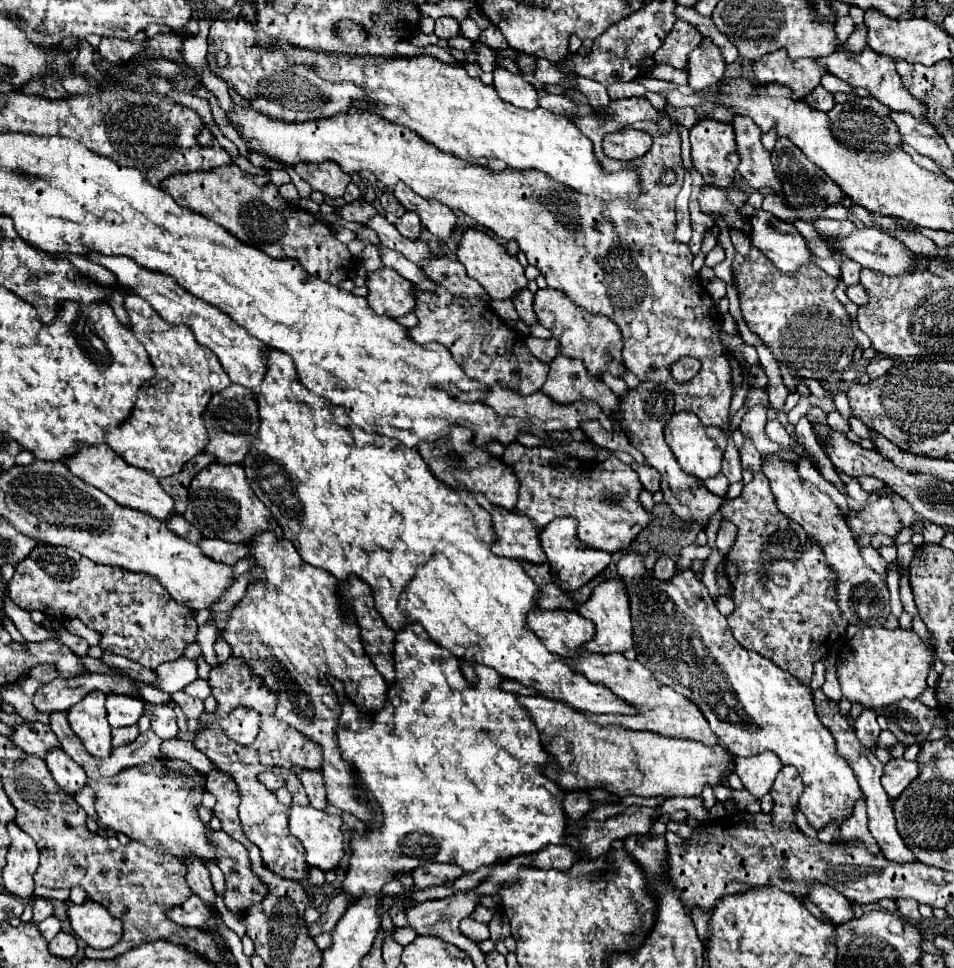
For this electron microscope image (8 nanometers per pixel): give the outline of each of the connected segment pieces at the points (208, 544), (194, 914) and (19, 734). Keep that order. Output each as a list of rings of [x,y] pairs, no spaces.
[[[201,539],[199,543],[201,551],[211,557],[213,561],[225,563],[225,565],[235,565],[239,559],[247,557],[247,547],[245,545],[235,545],[235,543],[227,543],[227,541],[219,541],[219,539]]]
[[[191,895],[183,905],[171,907],[167,911],[167,917],[181,927],[201,927],[207,921],[207,917],[211,917],[211,911],[207,911],[199,897]]]
[[[39,721],[15,727],[15,733],[11,735],[11,739],[25,753],[31,753],[41,759],[45,759],[47,751],[59,747],[59,741],[57,741],[55,733],[51,733],[51,727],[47,723],[39,723]]]

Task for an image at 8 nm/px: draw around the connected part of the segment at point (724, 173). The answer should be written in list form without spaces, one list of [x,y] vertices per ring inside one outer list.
[[[701,119],[699,123],[695,123],[691,127],[689,141],[691,141],[691,159],[695,163],[695,169],[703,175],[705,183],[719,185],[721,189],[731,185],[737,165],[739,165],[739,153],[737,153],[737,145],[735,145],[733,125],[717,121],[717,119]]]

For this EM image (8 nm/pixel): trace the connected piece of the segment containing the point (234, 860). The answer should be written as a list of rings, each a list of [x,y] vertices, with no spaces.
[[[211,831],[211,841],[215,841],[217,863],[227,881],[225,905],[229,911],[243,917],[251,905],[263,901],[267,887],[259,877],[255,877],[255,873],[251,873],[247,849],[239,841],[233,841],[221,831]]]

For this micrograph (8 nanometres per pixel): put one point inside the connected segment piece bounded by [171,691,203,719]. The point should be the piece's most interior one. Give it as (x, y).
(192, 707)

